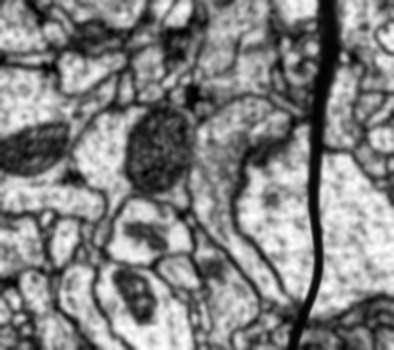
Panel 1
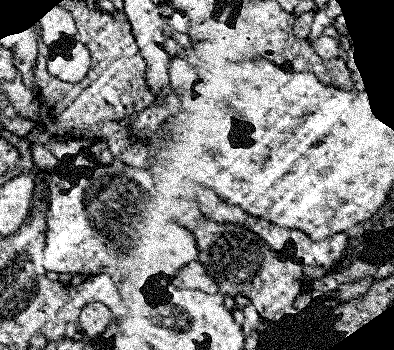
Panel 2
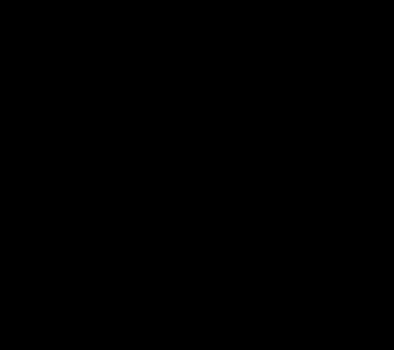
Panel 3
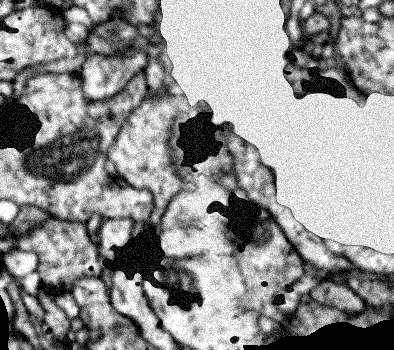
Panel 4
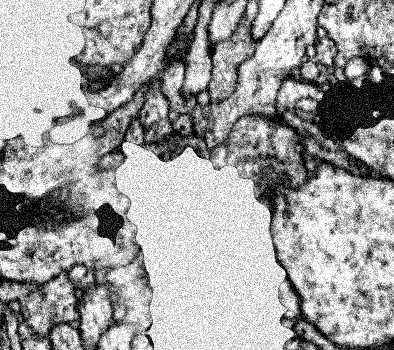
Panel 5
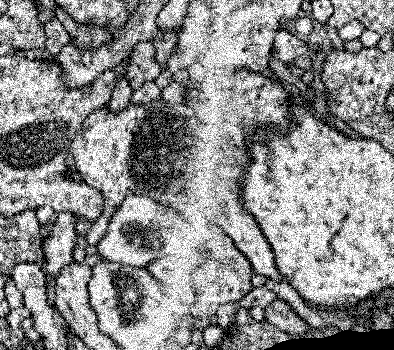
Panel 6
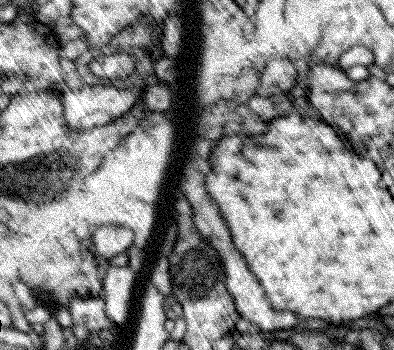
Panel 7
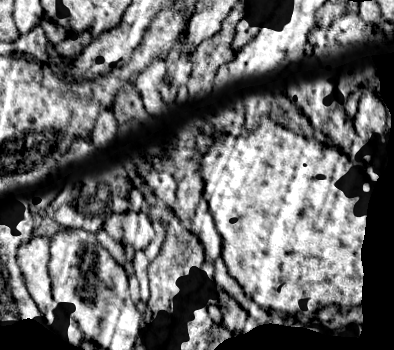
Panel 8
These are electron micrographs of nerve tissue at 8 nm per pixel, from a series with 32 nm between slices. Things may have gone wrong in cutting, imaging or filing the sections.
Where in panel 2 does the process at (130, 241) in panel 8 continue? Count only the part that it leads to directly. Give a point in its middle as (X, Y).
(194, 275)

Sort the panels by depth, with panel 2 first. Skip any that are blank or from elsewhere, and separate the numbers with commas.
2, 7, 4, 1, 6, 5, 8

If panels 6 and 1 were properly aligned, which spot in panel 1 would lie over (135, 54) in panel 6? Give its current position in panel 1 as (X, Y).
(142, 58)

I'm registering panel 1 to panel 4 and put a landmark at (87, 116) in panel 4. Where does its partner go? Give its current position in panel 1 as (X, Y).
(54, 112)

